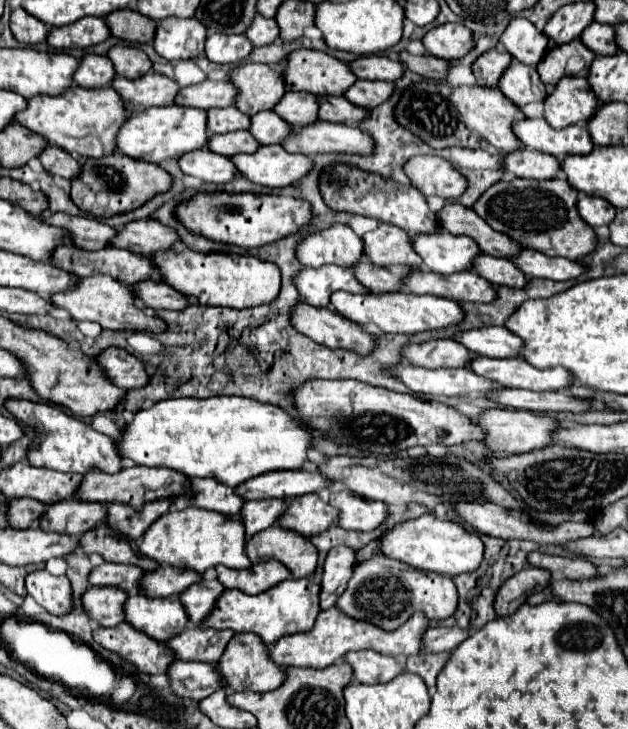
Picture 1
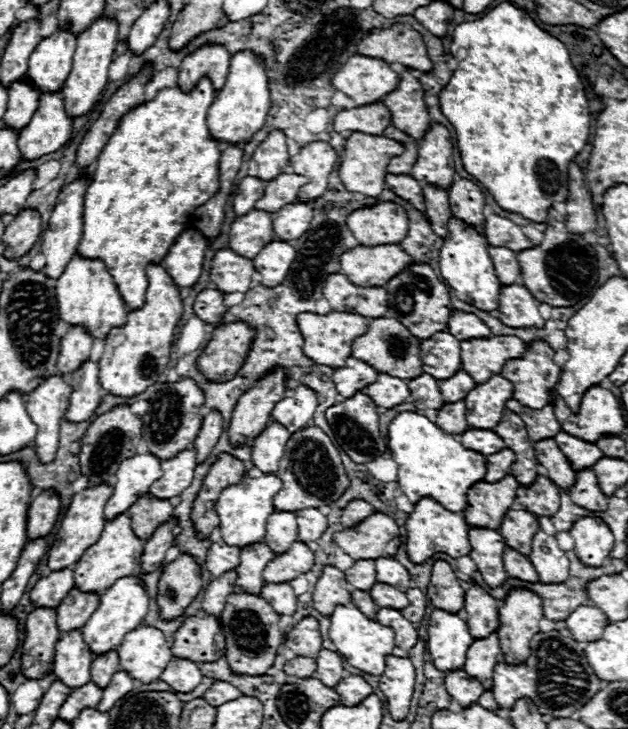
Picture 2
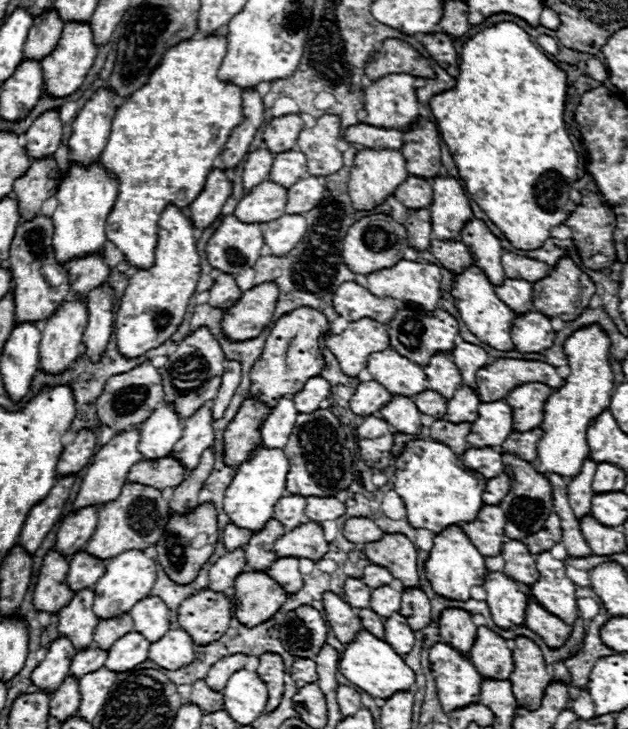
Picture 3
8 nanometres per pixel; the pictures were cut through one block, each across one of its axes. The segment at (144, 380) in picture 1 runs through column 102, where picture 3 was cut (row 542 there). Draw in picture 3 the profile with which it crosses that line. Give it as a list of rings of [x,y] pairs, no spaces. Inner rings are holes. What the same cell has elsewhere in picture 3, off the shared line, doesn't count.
[[[350,518],[344,524],[342,534],[352,544],[368,544],[368,542],[376,542],[384,536],[384,532],[368,518]]]

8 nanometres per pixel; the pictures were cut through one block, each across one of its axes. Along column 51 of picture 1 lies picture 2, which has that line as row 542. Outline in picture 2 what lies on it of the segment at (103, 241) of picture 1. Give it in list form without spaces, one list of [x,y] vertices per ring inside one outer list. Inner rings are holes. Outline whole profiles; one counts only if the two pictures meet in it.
[[[218,540],[210,546],[208,550],[208,556],[206,556],[206,570],[218,578],[222,576],[224,572],[228,570],[234,570],[240,562],[240,548],[234,548],[234,546],[228,546],[226,542]]]

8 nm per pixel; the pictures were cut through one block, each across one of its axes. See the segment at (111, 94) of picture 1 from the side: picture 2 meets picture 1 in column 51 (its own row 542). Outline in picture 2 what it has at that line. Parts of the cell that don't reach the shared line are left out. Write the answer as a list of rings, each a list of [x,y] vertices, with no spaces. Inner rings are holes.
[[[120,514],[116,520],[106,522],[106,528],[96,544],[92,544],[84,556],[74,564],[74,584],[80,592],[100,594],[104,588],[110,588],[118,578],[124,576],[136,576],[140,570],[140,556],[144,552],[144,542],[138,540],[132,532],[130,518],[126,514]]]

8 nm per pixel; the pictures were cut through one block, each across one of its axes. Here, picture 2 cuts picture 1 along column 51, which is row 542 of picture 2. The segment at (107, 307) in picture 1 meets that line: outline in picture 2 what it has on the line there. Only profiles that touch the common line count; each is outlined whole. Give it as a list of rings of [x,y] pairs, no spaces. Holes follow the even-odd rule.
[[[296,542],[290,552],[284,552],[282,556],[276,556],[266,564],[264,568],[264,580],[266,584],[284,584],[292,578],[310,572],[314,566],[314,554],[310,548],[302,542]]]

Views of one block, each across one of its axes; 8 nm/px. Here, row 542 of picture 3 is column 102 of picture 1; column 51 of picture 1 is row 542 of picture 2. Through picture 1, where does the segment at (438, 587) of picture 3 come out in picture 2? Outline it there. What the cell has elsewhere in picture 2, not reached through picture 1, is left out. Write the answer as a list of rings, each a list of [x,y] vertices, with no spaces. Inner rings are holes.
[[[422,498],[414,504],[414,512],[408,514],[404,528],[406,528],[406,552],[414,564],[422,564],[438,552],[444,552],[452,558],[470,554],[470,540],[468,540],[470,526],[466,526],[464,512],[450,512],[432,498]]]

